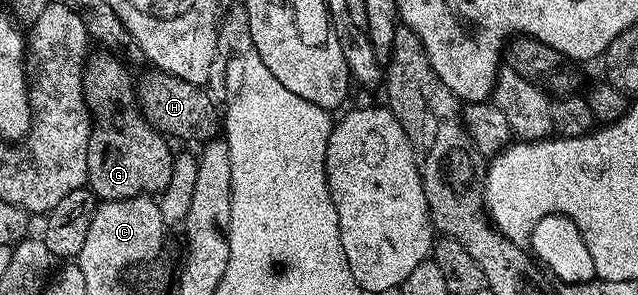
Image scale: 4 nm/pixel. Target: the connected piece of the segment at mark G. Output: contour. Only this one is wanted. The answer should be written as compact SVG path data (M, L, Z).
M104 50L94 51L85 61L83 90L89 114L93 117L93 133L87 146L87 187L101 202L160 194L171 180L173 169L174 153L169 152L170 141L145 120L135 97L134 81L129 81L124 66L118 57Z

